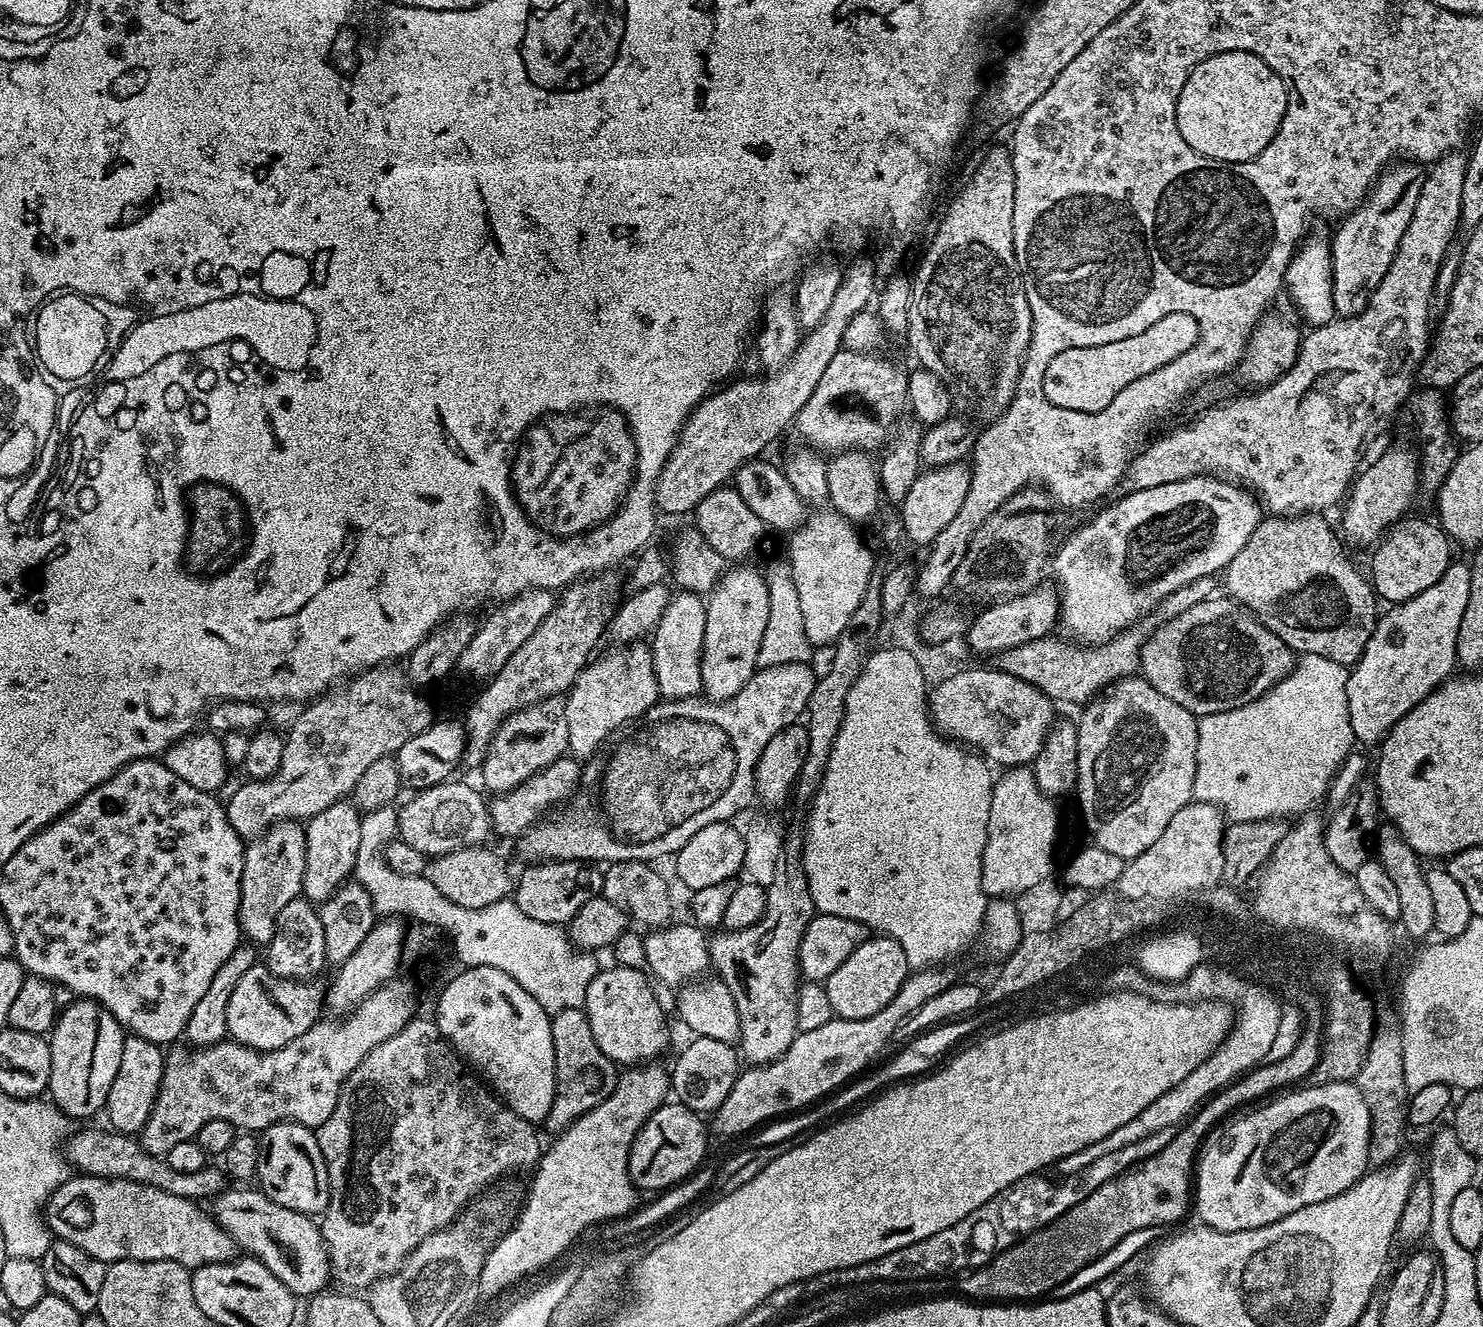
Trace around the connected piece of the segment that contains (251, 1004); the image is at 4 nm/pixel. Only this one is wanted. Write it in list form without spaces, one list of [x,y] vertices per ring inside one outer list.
[[[257,962],[242,974],[234,994],[230,994],[230,1003],[226,1005],[226,1026],[228,1036],[247,1048],[256,1048],[260,1052],[278,1050],[294,1038],[306,1034],[310,1026],[321,1019],[326,1004],[326,988],[315,979],[284,980],[268,968],[267,963]]]

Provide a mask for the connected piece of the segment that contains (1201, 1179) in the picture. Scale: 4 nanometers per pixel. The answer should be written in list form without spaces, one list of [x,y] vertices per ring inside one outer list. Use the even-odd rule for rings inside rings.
[[[1346,1080],[1304,1087],[1285,1091],[1248,1110],[1253,1112],[1245,1111],[1240,1114],[1245,1116],[1237,1115],[1223,1127],[1213,1128],[1204,1137],[1194,1169],[1194,1212],[1196,1208],[1201,1225],[1223,1232],[1270,1226],[1270,1222],[1278,1222],[1286,1218],[1286,1214],[1302,1210],[1302,1206],[1326,1202],[1326,1198],[1350,1190],[1350,1186],[1357,1184],[1369,1171],[1372,1119],[1363,1092],[1355,1083]]]

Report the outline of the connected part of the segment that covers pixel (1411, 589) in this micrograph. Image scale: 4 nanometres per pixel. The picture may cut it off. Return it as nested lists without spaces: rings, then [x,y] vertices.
[[[1405,518],[1392,525],[1374,548],[1370,583],[1377,597],[1381,601],[1388,600],[1389,605],[1400,604],[1422,594],[1426,586],[1434,586],[1453,559],[1453,545],[1439,523],[1412,519]]]

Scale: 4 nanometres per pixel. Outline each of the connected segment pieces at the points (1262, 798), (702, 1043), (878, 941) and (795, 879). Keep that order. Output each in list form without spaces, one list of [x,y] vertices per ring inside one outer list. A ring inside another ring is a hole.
[[[1301,655],[1292,673],[1254,702],[1229,712],[1199,717],[1193,801],[1213,804],[1232,822],[1299,818],[1313,811],[1312,803],[1325,799],[1333,776],[1354,748],[1350,710],[1346,706],[1348,674],[1345,665],[1330,662],[1330,658]]]
[[[696,1036],[681,1050],[680,1057],[670,1064],[670,1092],[691,1112],[712,1114],[722,1106],[741,1071],[742,1060],[733,1045],[718,1042],[718,1038]]]
[[[873,935],[866,942],[862,942],[862,946],[858,946],[854,954],[850,954],[850,958],[846,958],[846,962],[842,962],[842,966],[838,966],[834,974],[830,974],[828,980],[823,981],[826,994],[830,998],[833,1017],[841,1020],[857,1020],[858,1018],[870,1018],[870,1014],[878,1014],[878,1010],[885,1008],[895,998],[902,982],[909,975],[906,950],[902,950],[899,942],[891,940],[889,936]]]
[[[803,823],[794,824],[783,835],[781,854],[778,857],[773,881],[765,888],[767,896],[763,918],[754,926],[743,928],[740,931],[732,929],[717,931],[709,939],[711,965],[714,970],[716,968],[717,977],[733,994],[735,1005],[738,1008],[740,1028],[738,1050],[743,1061],[750,1066],[759,1066],[777,1060],[789,1049],[790,1043],[793,1042],[793,1038],[798,1032],[797,990],[802,982],[799,966],[800,946],[806,926],[816,915],[804,870],[805,831]]]

